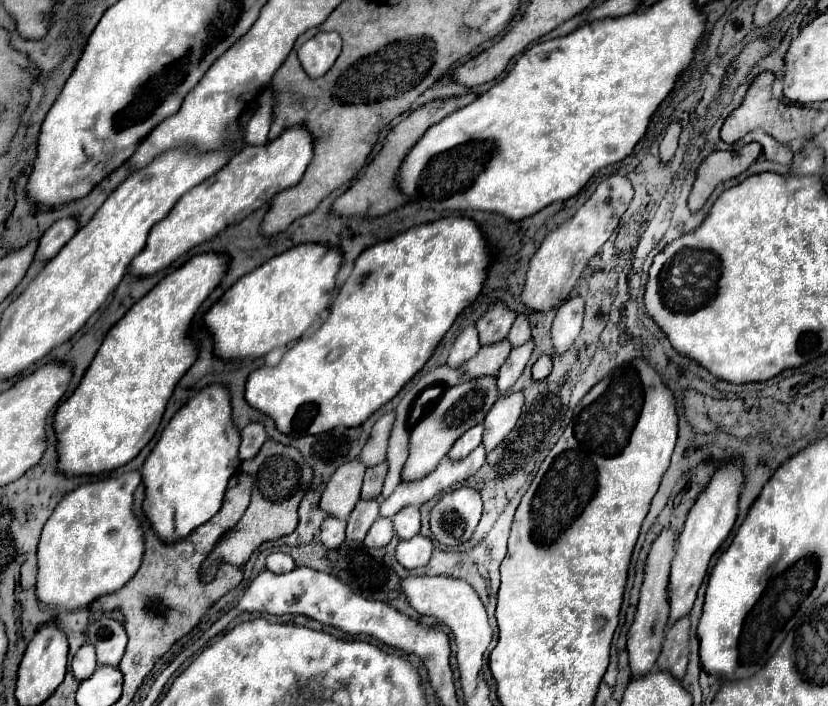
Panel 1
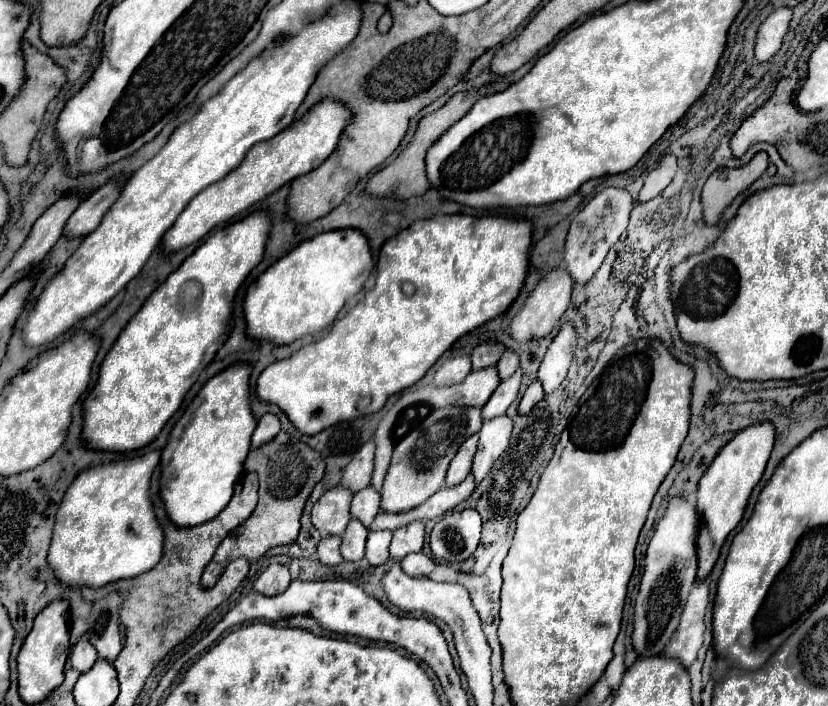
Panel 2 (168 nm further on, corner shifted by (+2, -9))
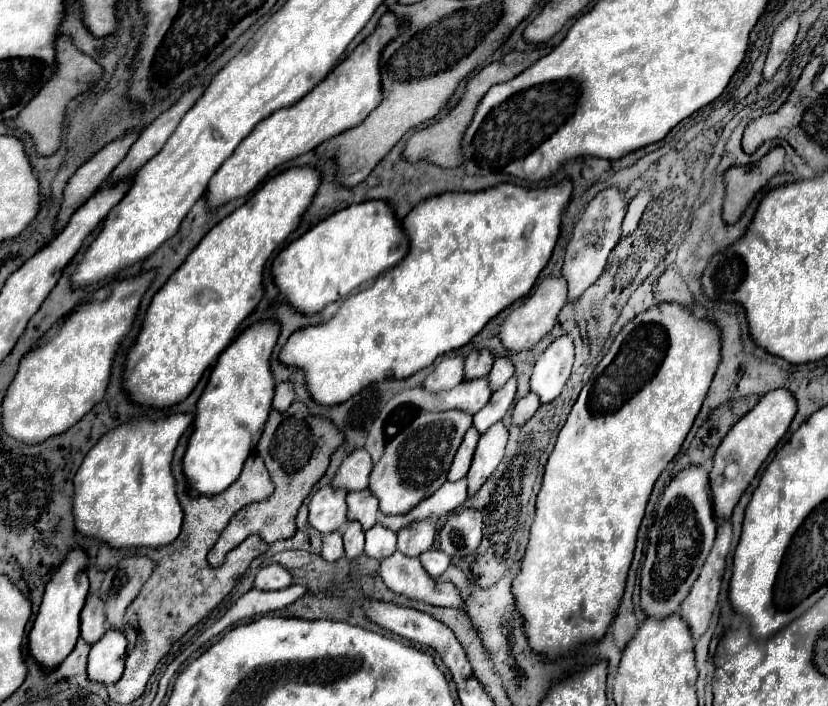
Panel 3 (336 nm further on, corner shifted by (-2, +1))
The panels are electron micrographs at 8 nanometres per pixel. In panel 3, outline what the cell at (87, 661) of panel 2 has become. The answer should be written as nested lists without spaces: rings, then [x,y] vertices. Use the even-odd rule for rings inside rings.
[[[89,596],[81,610],[81,638],[95,644],[105,634],[105,608],[97,596]]]

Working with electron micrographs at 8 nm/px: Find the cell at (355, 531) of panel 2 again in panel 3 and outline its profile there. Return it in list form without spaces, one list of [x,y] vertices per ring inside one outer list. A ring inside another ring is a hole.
[[[349,522],[347,530],[343,532],[343,542],[345,542],[345,556],[349,560],[359,558],[363,554],[363,544],[365,544],[365,532],[359,526],[359,522]]]

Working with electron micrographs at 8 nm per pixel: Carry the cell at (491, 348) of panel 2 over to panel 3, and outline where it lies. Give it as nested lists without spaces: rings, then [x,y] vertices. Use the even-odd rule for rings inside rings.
[[[487,348],[473,350],[465,360],[465,380],[487,376],[489,370],[491,370],[493,360],[495,360],[495,356],[493,356],[491,350],[487,350]]]

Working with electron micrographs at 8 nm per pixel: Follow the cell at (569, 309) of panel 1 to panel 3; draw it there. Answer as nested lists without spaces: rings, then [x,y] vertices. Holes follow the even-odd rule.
[[[569,334],[553,340],[553,344],[539,356],[531,374],[531,392],[535,392],[541,402],[551,402],[561,394],[571,374],[573,356],[573,338]]]

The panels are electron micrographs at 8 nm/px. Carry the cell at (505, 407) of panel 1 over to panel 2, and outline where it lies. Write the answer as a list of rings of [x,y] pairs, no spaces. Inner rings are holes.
[[[499,416],[481,426],[479,448],[473,458],[473,468],[471,468],[471,474],[475,476],[475,484],[479,484],[489,474],[489,470],[493,468],[497,458],[507,450],[509,438],[511,438],[511,428],[513,428],[513,424],[507,416]]]

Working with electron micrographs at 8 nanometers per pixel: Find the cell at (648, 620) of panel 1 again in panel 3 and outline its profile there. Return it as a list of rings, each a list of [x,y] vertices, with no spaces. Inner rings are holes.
[[[699,466],[685,468],[665,488],[649,532],[649,546],[641,568],[641,608],[645,616],[663,620],[675,614],[683,598],[691,592],[691,586],[713,546],[717,530],[709,494],[707,472]]]

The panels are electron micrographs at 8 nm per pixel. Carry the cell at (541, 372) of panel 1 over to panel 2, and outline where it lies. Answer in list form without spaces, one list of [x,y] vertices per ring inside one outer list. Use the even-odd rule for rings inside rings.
[[[535,380],[523,394],[521,402],[519,402],[519,414],[529,414],[533,410],[533,406],[543,398],[543,388],[539,388],[539,382]]]

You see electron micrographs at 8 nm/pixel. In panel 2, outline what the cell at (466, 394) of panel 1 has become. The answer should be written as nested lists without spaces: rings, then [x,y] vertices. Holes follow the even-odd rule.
[[[441,408],[433,410],[419,428],[409,432],[393,450],[389,470],[381,488],[381,508],[385,512],[397,514],[407,512],[423,504],[445,484],[445,472],[449,462],[457,454],[463,440],[481,428],[479,408]]]

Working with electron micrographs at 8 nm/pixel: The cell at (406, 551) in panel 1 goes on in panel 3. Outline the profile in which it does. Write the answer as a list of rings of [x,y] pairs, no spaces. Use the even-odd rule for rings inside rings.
[[[427,550],[427,552],[423,552],[419,558],[421,558],[423,568],[425,568],[433,578],[437,578],[439,574],[443,574],[443,572],[447,570],[447,566],[451,564],[451,556],[443,554],[441,550]]]

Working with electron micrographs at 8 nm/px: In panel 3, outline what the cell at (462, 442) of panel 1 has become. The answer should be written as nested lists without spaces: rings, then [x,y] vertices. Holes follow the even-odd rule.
[[[471,426],[455,454],[455,460],[451,464],[451,470],[449,470],[449,480],[455,482],[455,480],[461,480],[467,472],[469,472],[469,466],[471,466],[471,460],[473,460],[473,454],[475,454],[475,446],[477,446],[477,440],[479,440],[479,432],[475,430],[475,426]]]

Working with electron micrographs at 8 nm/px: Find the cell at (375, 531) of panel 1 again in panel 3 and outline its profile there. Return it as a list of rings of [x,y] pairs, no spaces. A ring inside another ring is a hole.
[[[375,524],[373,528],[369,528],[365,532],[365,554],[369,558],[383,560],[383,558],[391,556],[397,550],[395,544],[397,544],[395,532],[381,526],[381,524]]]

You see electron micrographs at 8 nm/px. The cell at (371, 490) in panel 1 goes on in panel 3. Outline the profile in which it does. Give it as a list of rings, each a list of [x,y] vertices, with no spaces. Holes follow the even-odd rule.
[[[359,490],[347,494],[347,518],[361,522],[363,530],[369,530],[377,524],[377,512],[379,512],[379,500],[371,494],[371,490]]]

